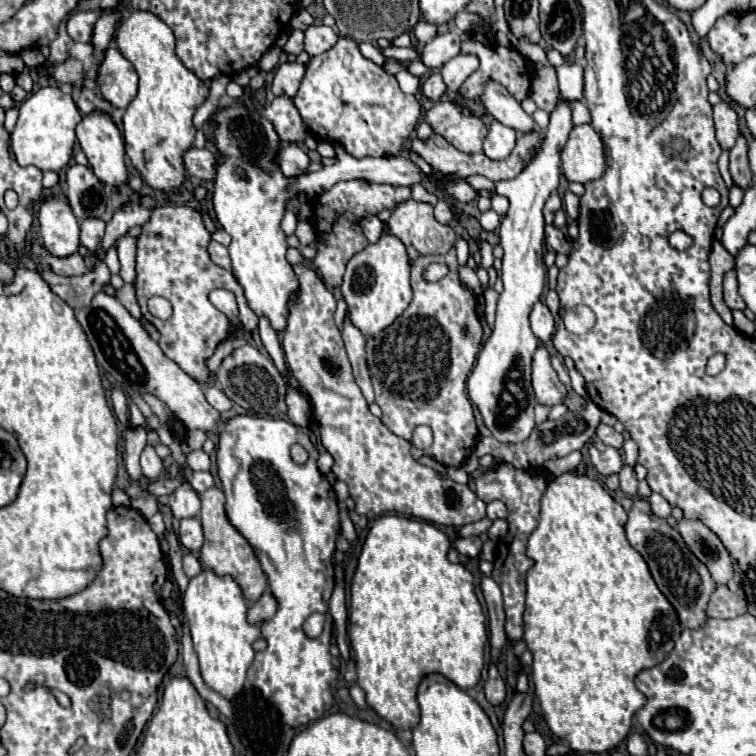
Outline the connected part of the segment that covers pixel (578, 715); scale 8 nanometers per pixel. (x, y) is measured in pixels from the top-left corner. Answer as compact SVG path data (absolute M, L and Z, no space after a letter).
M566 472L562 476L556 476L548 482L546 492L540 500L540 520L536 530L528 538L526 556L534 560L534 566L526 574L526 612L524 612L524 642L528 650L534 656L532 664L532 682L534 682L534 694L542 704L542 714L548 724L548 728L562 740L570 744L574 752L612 752L630 732L632 718L636 710L640 710L646 702L644 694L634 686L634 676L644 670L660 664L672 650L676 638L682 632L682 622L674 610L674 606L668 602L668 598L658 590L648 564L644 562L642 554L636 552L624 534L624 522L626 522L626 510L608 494L608 490L602 488L602 484L594 478L588 478L586 474L578 472Z

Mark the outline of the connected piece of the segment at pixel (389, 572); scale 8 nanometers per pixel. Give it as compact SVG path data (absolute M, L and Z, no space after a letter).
M386 514L386 516L378 516L370 530L368 536L364 540L360 558L358 558L358 566L350 584L350 630L348 630L348 641L352 646L352 654L356 658L356 672L358 672L358 686L366 692L366 702L370 708L374 708L382 718L386 718L392 726L396 728L414 728L420 720L420 708L416 702L416 688L422 680L424 674L430 672L440 672L446 678L450 678L456 686L460 686L462 690L472 688L478 684L480 680L482 666L484 666L484 644L488 640L486 634L486 618L482 612L482 606L474 594L474 584L472 584L472 574L464 568L464 566L456 566L448 560L448 550L450 550L450 540L448 536L438 530L434 524L426 522L426 520L416 520L416 518L408 518L408 516L398 516L398 514Z

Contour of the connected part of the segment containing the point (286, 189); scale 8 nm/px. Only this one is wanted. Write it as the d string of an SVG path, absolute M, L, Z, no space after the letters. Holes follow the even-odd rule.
M234 102L232 106L220 108L214 114L214 122L216 128L214 128L212 142L218 150L220 160L216 166L212 204L220 226L232 236L232 242L228 246L232 258L232 272L244 288L250 308L258 316L266 316L272 322L272 328L280 332L286 328L288 296L298 288L296 276L292 274L292 266L286 260L288 244L280 228L286 206L298 194L308 194L310 198L316 198L340 180L358 178L378 184L410 186L412 182L420 182L424 174L414 162L400 156L354 158L346 154L344 148L336 148L336 156L338 156L336 164L326 166L320 172L288 178L282 174L276 162L276 156L282 150L282 140L278 138L272 122L266 120L258 108L248 108L242 102ZM250 114L252 114L252 124L250 124Z

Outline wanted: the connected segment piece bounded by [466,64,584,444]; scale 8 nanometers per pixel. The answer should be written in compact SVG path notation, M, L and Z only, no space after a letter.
M564 64L564 66L555 67L558 82L560 82L560 104L556 106L556 110L550 114L550 126L546 128L546 136L544 136L544 144L538 150L538 154L534 156L534 160L512 180L502 180L496 182L496 194L502 194L510 200L510 208L500 224L500 244L504 248L504 260L502 260L502 282L504 282L504 292L500 294L498 300L498 312L496 312L496 324L492 330L492 336L488 338L488 342L484 342L478 360L468 376L466 388L468 388L468 398L470 402L476 404L476 408L482 414L482 420L486 424L486 428L490 430L492 438L496 438L502 444L518 444L524 442L528 438L528 434L534 428L534 406L536 406L536 396L530 384L530 364L532 364L532 354L534 350L540 346L538 338L532 334L530 324L528 324L528 316L530 310L534 306L534 302L540 298L542 290L544 290L544 282L546 282L546 266L542 262L544 256L544 216L542 216L542 208L550 196L552 190L558 188L558 180L560 180L560 154L562 148L568 142L568 134L572 130L572 114L568 108L570 100L580 100L582 98L582 88L584 88L584 80L582 80L582 66L578 64Z

